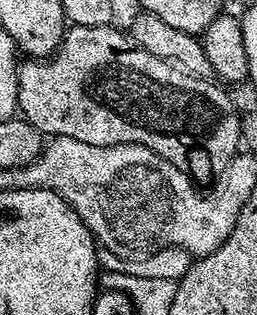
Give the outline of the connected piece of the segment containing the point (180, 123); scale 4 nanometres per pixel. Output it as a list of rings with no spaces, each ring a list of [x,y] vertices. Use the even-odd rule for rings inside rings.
[[[109,25],[107,27],[78,27],[69,26],[64,33],[64,39],[60,48],[46,59],[29,58],[21,62],[18,67],[18,101],[16,102],[19,114],[27,119],[30,125],[34,125],[41,136],[51,137],[53,135],[65,135],[74,137],[74,141],[86,141],[86,145],[122,145],[123,143],[137,143],[170,161],[179,171],[184,171],[188,178],[197,185],[212,185],[224,174],[226,165],[241,150],[241,112],[236,112],[236,103],[227,95],[225,88],[219,82],[210,79],[199,79],[190,73],[186,73],[180,67],[172,63],[162,61],[154,57],[154,53],[146,53],[146,49],[137,47],[131,38],[119,26]]]

